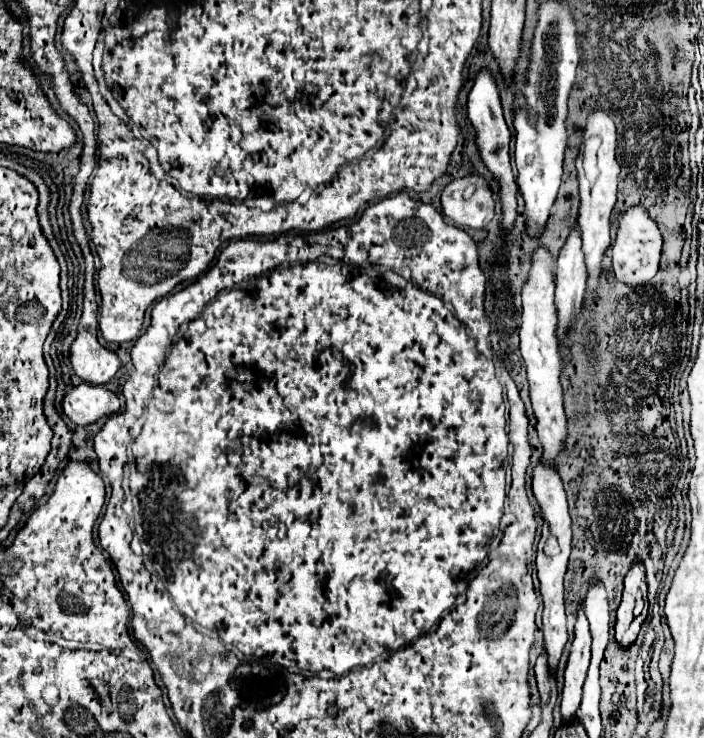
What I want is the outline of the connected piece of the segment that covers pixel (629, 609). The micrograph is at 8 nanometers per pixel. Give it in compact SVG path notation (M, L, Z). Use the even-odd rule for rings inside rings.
M634 562L634 566L628 570L624 578L624 592L618 608L616 640L622 646L630 646L636 640L640 626L646 620L648 612L646 594L648 594L646 566L642 566L642 562Z

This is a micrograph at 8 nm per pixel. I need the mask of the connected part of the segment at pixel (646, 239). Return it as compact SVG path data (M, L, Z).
M642 204L626 208L618 222L618 234L612 246L612 262L614 262L614 276L626 284L646 284L650 282L660 264L660 250L662 250L662 236L656 222L648 216Z

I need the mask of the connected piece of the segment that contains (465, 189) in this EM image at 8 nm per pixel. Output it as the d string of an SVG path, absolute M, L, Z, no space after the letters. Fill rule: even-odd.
M478 174L450 182L442 192L442 210L456 226L484 228L494 218L492 184Z

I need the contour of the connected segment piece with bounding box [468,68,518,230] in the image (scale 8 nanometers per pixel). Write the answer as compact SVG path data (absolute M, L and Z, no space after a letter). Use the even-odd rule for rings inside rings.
M482 68L476 74L474 86L468 94L468 118L472 122L472 126L476 128L476 144L480 150L480 158L486 164L486 168L494 174L494 178L500 182L500 198L502 198L502 226L504 230L510 230L516 218L516 192L518 192L518 184L512 176L510 170L510 156L508 156L508 144L510 144L510 130L504 122L502 116L502 104L500 104L500 94L498 94L498 86L496 80L492 76L490 70Z

